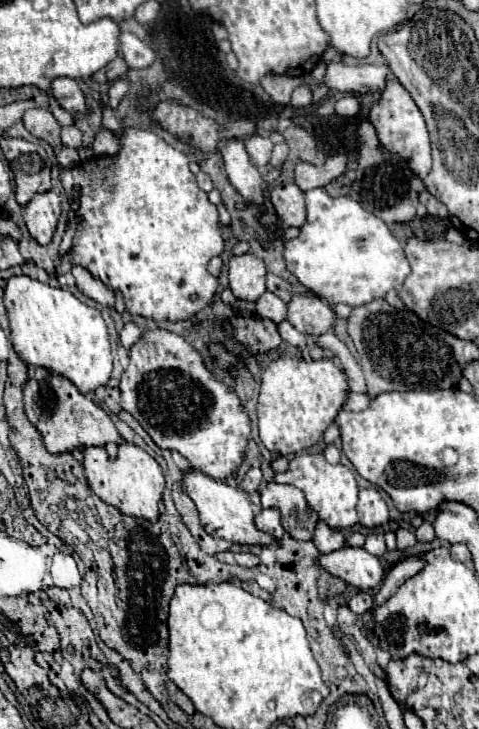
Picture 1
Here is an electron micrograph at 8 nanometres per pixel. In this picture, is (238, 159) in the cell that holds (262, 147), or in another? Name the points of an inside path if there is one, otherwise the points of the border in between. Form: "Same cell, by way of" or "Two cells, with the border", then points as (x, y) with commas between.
Two cells, with the border (245, 139), (245, 147), (247, 153), (249, 154), (249, 157), (251, 158), (251, 161), (261, 170)

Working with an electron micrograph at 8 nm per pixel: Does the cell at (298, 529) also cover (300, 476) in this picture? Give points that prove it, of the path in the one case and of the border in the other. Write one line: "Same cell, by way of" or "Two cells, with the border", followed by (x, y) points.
Two cells, with the border (274, 482), (293, 485), (293, 487), (300, 489), (304, 493), (309, 507), (317, 513), (320, 520)

